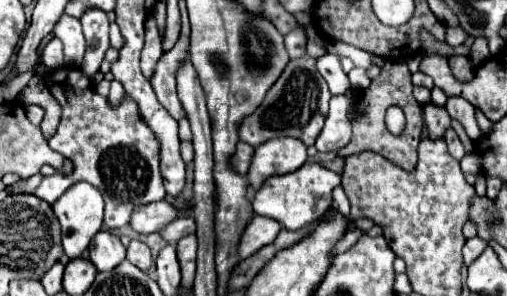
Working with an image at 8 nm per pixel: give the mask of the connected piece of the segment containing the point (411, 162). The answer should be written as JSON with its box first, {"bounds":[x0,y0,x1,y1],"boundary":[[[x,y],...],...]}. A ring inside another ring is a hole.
{"bounds":[339,63,423,169],"boundary":[[[387,63],[385,65],[385,75],[379,75],[375,81],[371,81],[371,87],[365,89],[357,101],[357,111],[361,111],[361,119],[353,123],[353,137],[347,147],[339,151],[341,157],[349,157],[361,151],[373,151],[383,155],[385,159],[393,159],[403,169],[415,169],[417,165],[417,145],[423,129],[423,115],[421,115],[421,105],[413,99],[413,85],[411,85],[411,73],[407,63]],[[391,105],[403,105],[405,113],[405,131],[401,135],[389,133],[385,127],[385,111]]]}

